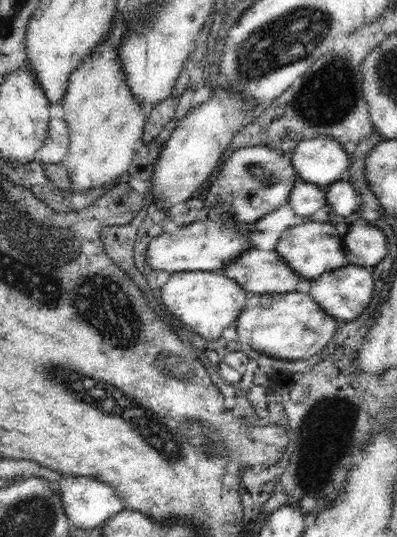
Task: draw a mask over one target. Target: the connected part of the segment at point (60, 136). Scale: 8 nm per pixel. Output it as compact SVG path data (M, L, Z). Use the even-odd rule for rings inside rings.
M63 119L50 120L44 145L36 151L35 162L40 165L63 163L69 148L68 124Z

